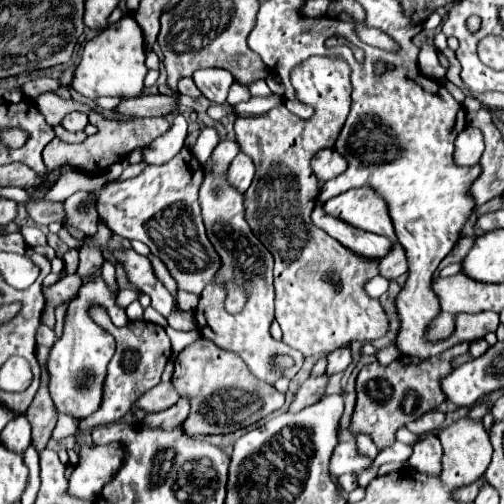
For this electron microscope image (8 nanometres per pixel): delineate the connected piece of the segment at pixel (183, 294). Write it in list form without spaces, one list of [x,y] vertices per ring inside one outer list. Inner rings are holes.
[[[178,290],[176,300],[180,308],[196,308],[199,302],[199,296],[183,290]]]

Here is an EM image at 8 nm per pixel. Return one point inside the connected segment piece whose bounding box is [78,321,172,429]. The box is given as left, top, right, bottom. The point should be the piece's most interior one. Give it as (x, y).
(142, 350)

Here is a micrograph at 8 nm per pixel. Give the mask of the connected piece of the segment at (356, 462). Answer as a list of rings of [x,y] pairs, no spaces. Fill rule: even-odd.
[[[350,439],[336,447],[332,461],[330,461],[330,473],[336,479],[344,473],[360,473],[360,471],[368,469],[370,465],[372,465],[372,459],[366,455],[360,455],[356,439]]]

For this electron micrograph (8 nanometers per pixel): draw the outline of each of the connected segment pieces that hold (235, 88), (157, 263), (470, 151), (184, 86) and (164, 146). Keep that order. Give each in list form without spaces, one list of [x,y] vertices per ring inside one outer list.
[[[234,81],[232,85],[230,85],[230,93],[228,93],[228,103],[230,105],[238,105],[238,103],[242,103],[242,101],[248,101],[250,99],[250,91],[248,91],[248,87],[246,85],[242,85],[242,83],[238,83],[238,81]]]
[[[148,255],[148,259],[150,259],[150,263],[152,263],[152,269],[154,269],[154,273],[156,273],[156,277],[170,289],[170,293],[176,293],[176,281],[172,279],[172,275],[168,273],[168,269],[166,269],[166,265],[156,257],[156,255]]]
[[[476,127],[464,129],[458,139],[456,139],[456,151],[454,151],[454,161],[458,165],[476,165],[480,161],[480,155],[484,151],[484,141],[482,141],[482,131]]]
[[[186,77],[186,79],[182,79],[182,81],[178,83],[178,91],[180,91],[182,95],[190,95],[190,97],[194,97],[194,99],[202,97],[202,93],[198,91],[198,87],[194,85],[194,81],[192,81],[190,77]]]
[[[176,113],[172,127],[144,149],[144,161],[148,165],[162,165],[170,161],[170,157],[174,157],[184,147],[186,135],[188,135],[188,123],[180,113]]]

